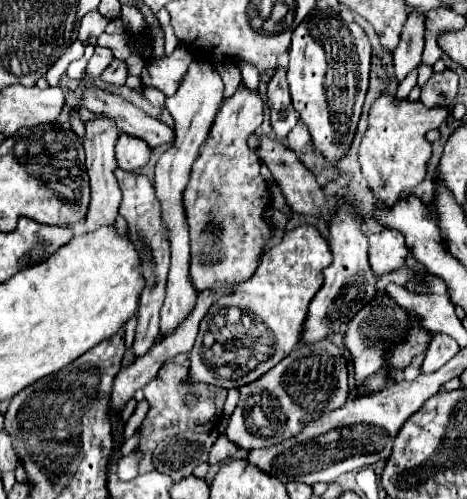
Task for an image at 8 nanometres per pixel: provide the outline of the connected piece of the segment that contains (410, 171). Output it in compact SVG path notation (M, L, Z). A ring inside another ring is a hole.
M382 94L370 106L368 130L364 132L358 162L362 166L362 174L368 180L374 196L386 204L394 204L400 194L410 192L418 182L426 176L426 164L432 154L430 142L424 134L432 128L438 128L448 116L446 106L424 106L420 100L410 102L408 98L396 98L396 94Z

